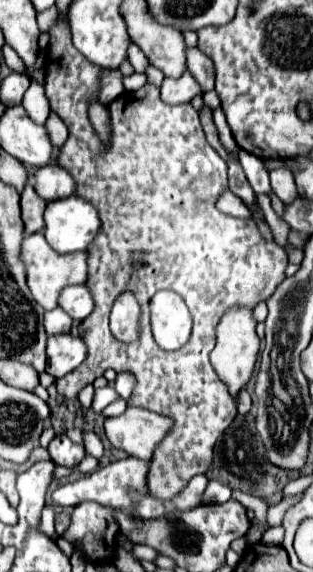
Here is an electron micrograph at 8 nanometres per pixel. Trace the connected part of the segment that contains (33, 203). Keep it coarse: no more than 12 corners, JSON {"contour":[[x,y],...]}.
{"contour":[[26,183],[20,199],[24,233],[44,227],[42,199],[32,183]]}

